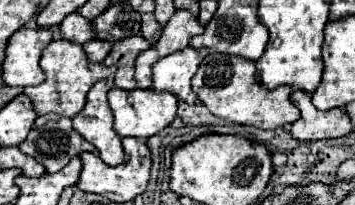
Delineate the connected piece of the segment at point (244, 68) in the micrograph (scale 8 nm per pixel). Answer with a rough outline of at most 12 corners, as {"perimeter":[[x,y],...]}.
{"perimeter":[[208,54],[192,90],[214,116],[296,122],[292,88],[262,88],[256,62]]}

